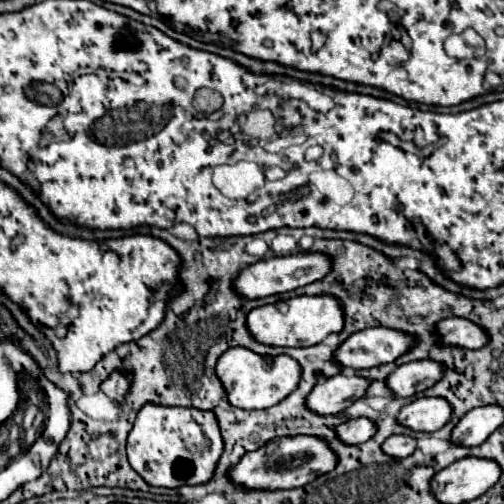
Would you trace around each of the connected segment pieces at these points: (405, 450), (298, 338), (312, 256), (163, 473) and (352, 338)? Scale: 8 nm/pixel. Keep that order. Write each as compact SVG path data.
M391 435L381 445L381 451L385 455L389 455L389 457L395 457L395 459L409 457L415 451L415 439L413 437L407 437L407 435Z
M293 297L287 301L277 301L273 305L263 305L247 315L247 331L263 345L271 347L311 347L321 343L329 333L339 333L343 329L343 309L335 297Z
M295 253L289 257L271 257L271 259L261 259L239 271L239 275L233 279L233 289L245 299L259 299L283 291L293 291L297 287L303 287L307 283L325 277L329 271L331 271L331 261L327 261L327 255L323 253Z
M145 405L127 439L127 457L131 467L153 487L183 487L207 483L223 453L221 433L213 413L187 407Z
M363 329L349 335L333 353L333 361L339 367L353 371L371 369L377 365L393 363L401 353L405 353L415 339L407 333L395 333L395 329Z

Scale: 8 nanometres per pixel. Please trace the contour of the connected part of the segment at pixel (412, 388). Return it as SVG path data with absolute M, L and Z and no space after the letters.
M413 361L387 375L385 385L395 397L413 397L443 377L443 365L435 361Z

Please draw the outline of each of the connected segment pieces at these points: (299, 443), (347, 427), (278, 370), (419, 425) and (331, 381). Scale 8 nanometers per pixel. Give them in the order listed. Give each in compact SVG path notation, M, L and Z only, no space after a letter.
M277 437L263 445L261 449L245 453L243 459L227 471L227 477L237 487L241 485L247 491L295 489L311 483L315 477L323 473L329 473L335 467L335 463L337 463L335 453L329 449L325 441L319 441L319 437Z
M359 417L337 425L335 433L345 445L359 445L375 435L375 425L371 425L371 421L367 421L365 417Z
M235 347L235 349L227 349L217 359L215 375L221 381L227 399L233 407L267 409L283 401L291 391L295 391L295 385L299 383L299 363L287 355L279 355L273 359L273 363L267 363L261 355L243 347Z
M417 397L399 411L397 421L411 431L433 433L441 429L449 421L449 417L451 407L441 397Z
M335 375L315 385L305 397L305 407L317 415L337 415L345 411L355 399L363 397L369 381L357 375Z

